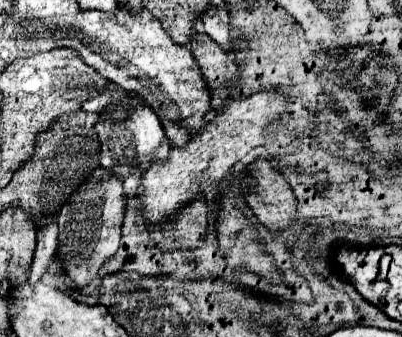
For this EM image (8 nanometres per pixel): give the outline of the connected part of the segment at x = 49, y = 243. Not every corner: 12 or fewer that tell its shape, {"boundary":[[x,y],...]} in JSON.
{"boundary":[[57,223],[41,227],[29,285],[47,271],[57,249]]}

